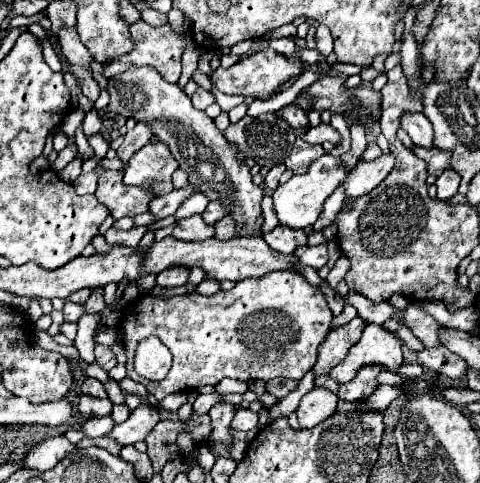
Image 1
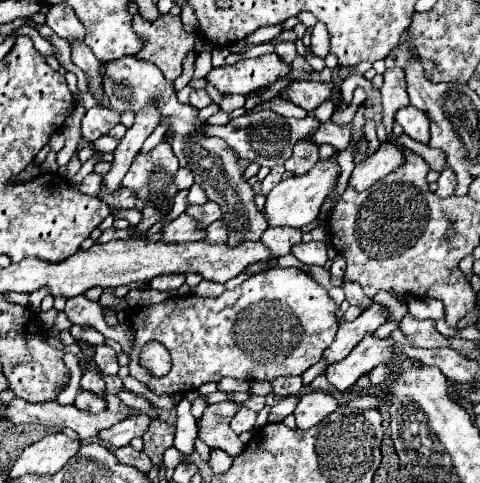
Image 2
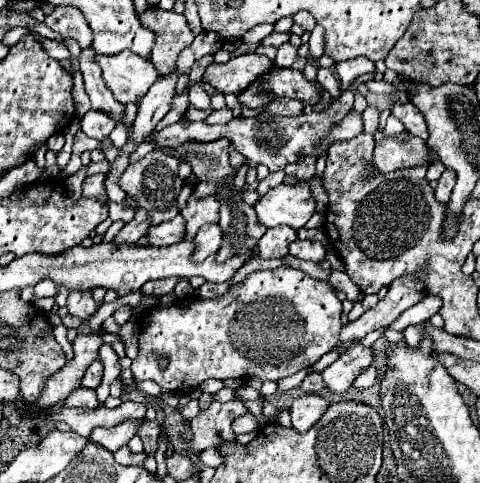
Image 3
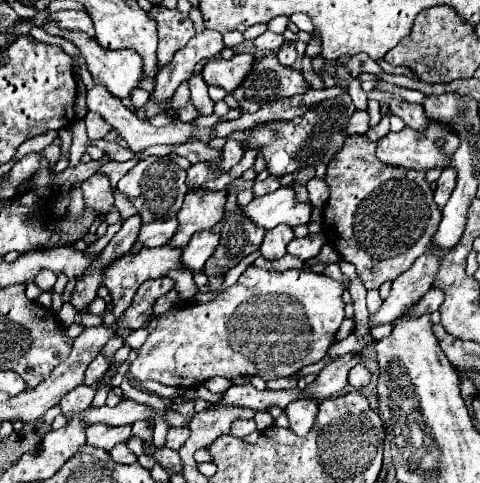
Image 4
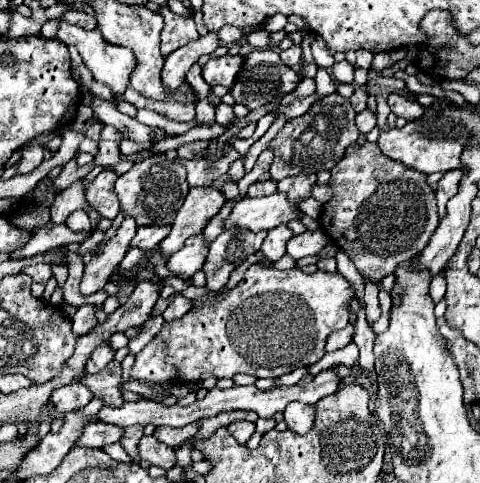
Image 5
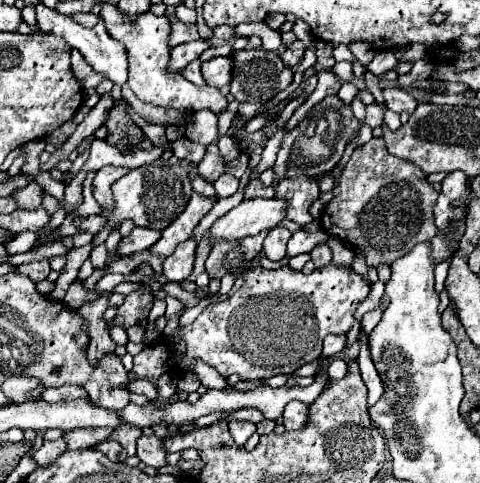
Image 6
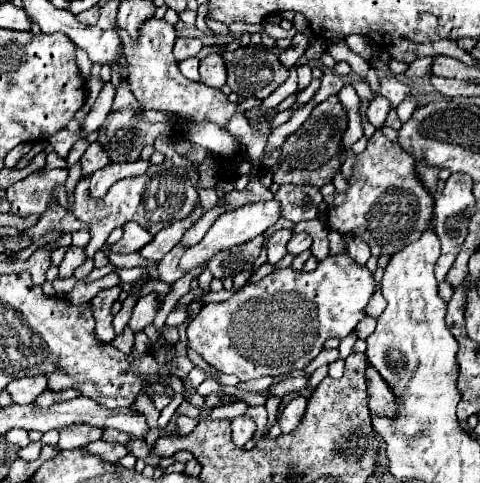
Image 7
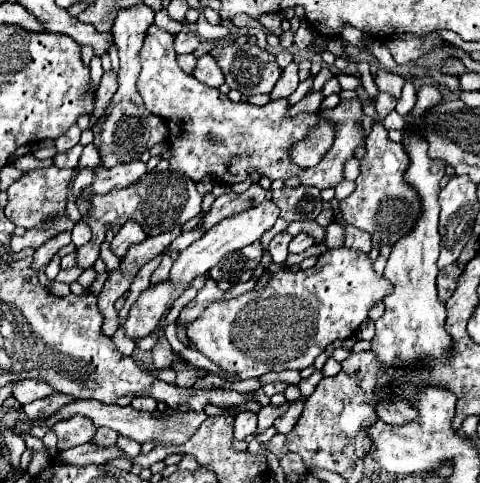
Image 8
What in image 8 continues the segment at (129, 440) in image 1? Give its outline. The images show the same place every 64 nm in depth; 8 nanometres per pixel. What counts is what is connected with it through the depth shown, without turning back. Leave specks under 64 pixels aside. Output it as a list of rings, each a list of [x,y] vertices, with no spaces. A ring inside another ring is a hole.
[[[70,416],[68,420],[58,420],[52,430],[58,436],[58,450],[86,444],[96,434],[96,426],[86,416]]]

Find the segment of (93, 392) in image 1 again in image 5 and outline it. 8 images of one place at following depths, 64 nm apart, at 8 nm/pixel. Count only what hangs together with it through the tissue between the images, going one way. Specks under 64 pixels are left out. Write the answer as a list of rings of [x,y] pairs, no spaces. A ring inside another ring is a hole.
[[[104,340],[102,344],[96,346],[96,352],[92,352],[92,356],[88,358],[86,370],[88,372],[100,372],[112,358],[114,358],[114,350],[110,348],[110,342]]]

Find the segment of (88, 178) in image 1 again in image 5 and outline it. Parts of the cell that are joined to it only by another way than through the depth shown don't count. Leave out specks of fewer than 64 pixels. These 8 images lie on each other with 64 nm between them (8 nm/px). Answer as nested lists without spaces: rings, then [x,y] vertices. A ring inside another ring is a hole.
[[[102,170],[92,184],[86,186],[86,202],[98,210],[104,218],[114,220],[116,214],[120,212],[120,204],[114,192],[114,182],[116,182],[118,174],[112,170]]]

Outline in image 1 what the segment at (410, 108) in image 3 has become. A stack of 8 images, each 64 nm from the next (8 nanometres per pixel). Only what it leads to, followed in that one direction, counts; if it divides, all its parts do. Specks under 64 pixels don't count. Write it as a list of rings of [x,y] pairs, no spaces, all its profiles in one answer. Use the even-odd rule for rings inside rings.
[[[404,112],[404,116],[400,116],[400,126],[408,132],[414,144],[432,148],[432,138],[434,138],[432,124],[422,112]]]

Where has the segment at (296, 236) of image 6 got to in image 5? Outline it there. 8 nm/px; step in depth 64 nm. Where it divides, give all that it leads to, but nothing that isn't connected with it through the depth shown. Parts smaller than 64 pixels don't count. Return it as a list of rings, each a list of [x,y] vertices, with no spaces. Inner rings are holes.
[[[318,228],[318,230],[306,230],[302,234],[292,236],[292,240],[288,240],[288,254],[298,260],[310,254],[318,254],[324,246],[328,244],[328,236]]]

